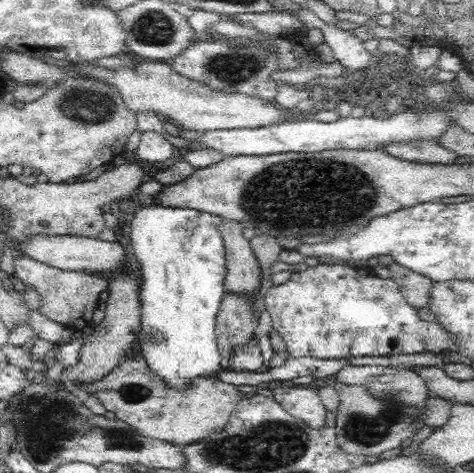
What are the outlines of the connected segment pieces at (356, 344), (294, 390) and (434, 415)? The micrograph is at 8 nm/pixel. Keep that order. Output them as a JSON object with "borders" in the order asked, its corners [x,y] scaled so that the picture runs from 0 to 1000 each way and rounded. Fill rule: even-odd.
{"borders":[[[[681,556],[665,564],[650,564],[646,571],[614,579],[614,588],[574,609],[561,617],[559,658],[568,660],[576,693],[586,698],[586,706],[595,710],[603,740],[612,755],[650,755],[650,757],[736,757],[741,753],[810,753],[814,748],[873,748],[886,744],[909,744],[911,748],[930,748],[932,740],[945,736],[945,712],[937,708],[937,700],[920,689],[920,683],[895,679],[880,666],[878,655],[867,649],[857,632],[848,626],[844,611],[825,590],[795,588],[768,564],[726,562],[724,558]]],[[[599,808],[574,829],[574,839],[612,879],[658,905],[675,905],[684,896],[688,863],[667,818],[639,820]]],[[[707,797],[692,808],[713,835],[713,850],[705,858],[709,896],[703,903],[709,930],[722,951],[743,960],[800,962],[812,951],[844,943],[857,926],[878,928],[890,909],[941,892],[945,858],[951,852],[907,835],[890,858],[871,858],[850,846],[797,841],[783,831],[774,812],[726,812]]]]}

